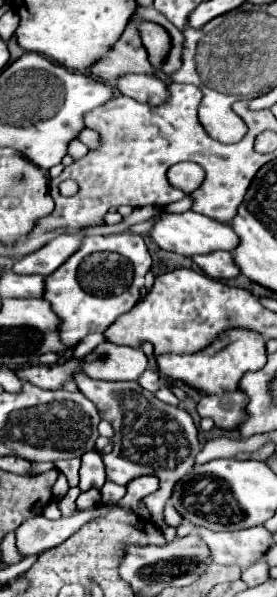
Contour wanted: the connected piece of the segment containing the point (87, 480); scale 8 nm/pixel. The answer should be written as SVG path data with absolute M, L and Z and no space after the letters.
M89 450L81 456L81 480L79 488L81 492L87 492L91 488L101 490L105 484L105 466L101 460L101 454L97 450Z

